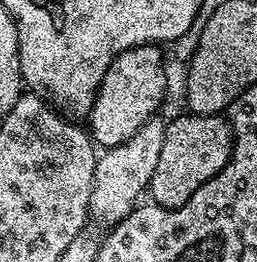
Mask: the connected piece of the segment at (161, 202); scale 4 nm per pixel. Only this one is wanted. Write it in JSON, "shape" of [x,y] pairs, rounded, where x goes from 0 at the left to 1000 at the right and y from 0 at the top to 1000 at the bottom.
{"shape":[[[712,435],[689,454],[650,458],[630,523],[630,584],[615,584],[615,645],[599,645],[599,676],[568,718],[572,740],[591,740],[588,771],[626,790],[700,790],[739,767],[739,752],[755,752],[755,737],[770,737],[770,721],[786,721],[786,706],[817,691],[817,676],[833,676],[887,626],[903,592],[911,500],[883,450],[872,458],[856,439]]]}

